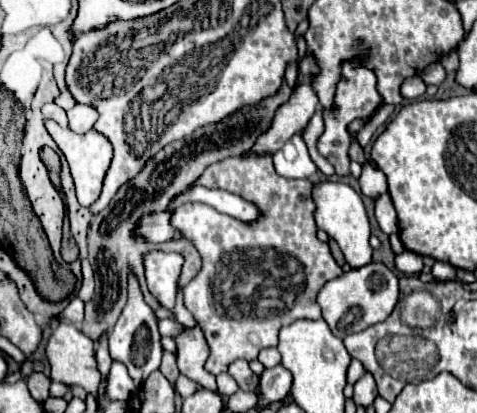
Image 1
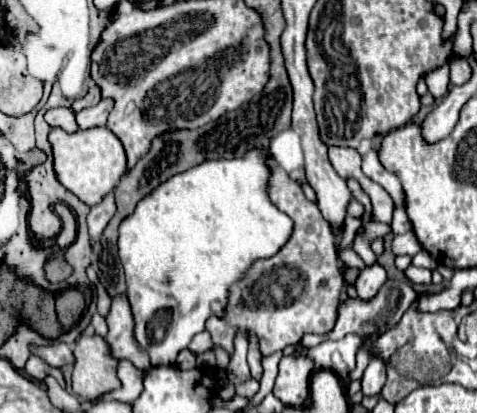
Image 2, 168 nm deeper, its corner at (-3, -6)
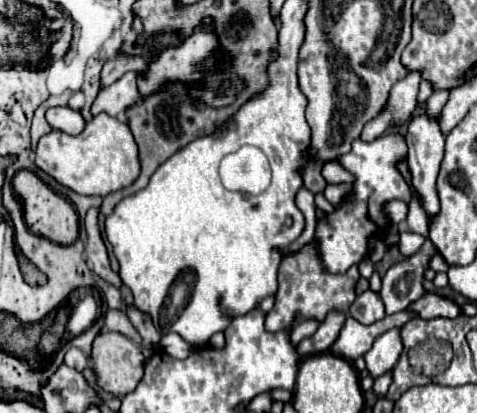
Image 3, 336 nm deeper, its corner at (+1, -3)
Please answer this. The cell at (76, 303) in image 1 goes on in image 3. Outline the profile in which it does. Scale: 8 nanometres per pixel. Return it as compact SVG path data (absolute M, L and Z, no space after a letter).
M108 310L106 318L104 318L104 328L112 330L112 332L120 332L126 338L134 340L136 344L140 344L140 334L134 330L134 326L130 324L128 316L122 310Z

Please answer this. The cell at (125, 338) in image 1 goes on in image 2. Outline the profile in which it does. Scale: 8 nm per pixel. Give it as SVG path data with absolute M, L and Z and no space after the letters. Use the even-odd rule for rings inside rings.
M250 149L246 151L246 155L242 157L234 157L234 159L206 159L206 163L200 163L198 167L192 167L190 171L184 171L182 175L172 175L170 179L166 179L164 183L160 183L154 191L150 191L150 195L146 195L146 199L142 199L138 203L138 207L134 209L134 213L130 217L126 217L120 223L118 229L118 257L124 265L124 273L126 273L126 293L132 305L132 313L134 313L134 321L136 321L136 341L148 351L152 365L174 365L176 363L176 355L188 347L188 343L192 341L192 337L196 333L202 333L206 329L206 319L208 317L222 317L224 315L224 307L228 303L228 295L230 295L230 287L238 281L244 279L246 271L252 267L254 261L258 259L268 259L274 257L290 239L292 231L294 231L294 221L278 211L278 207L274 203L270 203L268 197L268 179L270 179L270 165L268 165L268 157L270 157L270 149ZM218 301L218 311L212 311L212 303Z

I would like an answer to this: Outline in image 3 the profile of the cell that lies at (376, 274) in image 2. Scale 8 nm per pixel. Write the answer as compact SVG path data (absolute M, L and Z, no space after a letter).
M366 290L362 292L354 304L350 306L350 314L352 318L356 318L362 324L372 324L376 320L382 320L384 314L384 304L380 300L380 294L374 290Z

